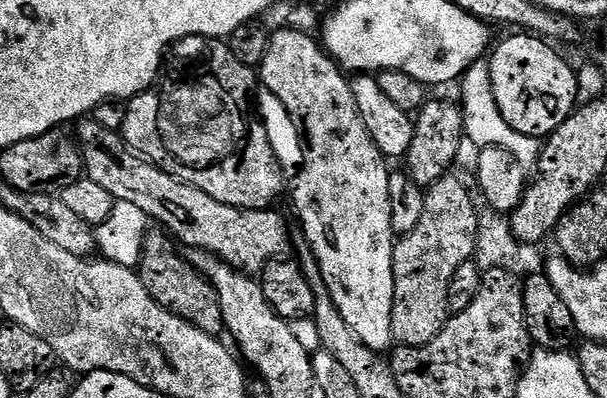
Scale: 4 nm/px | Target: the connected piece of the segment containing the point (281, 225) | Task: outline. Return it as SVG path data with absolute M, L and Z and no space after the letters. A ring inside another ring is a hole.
M93 116L83 117L77 126L76 141L78 150L82 154L82 169L85 177L100 184L100 188L109 192L115 202L127 201L134 207L139 207L151 223L157 224L163 231L169 232L183 247L185 247L184 245L190 246L191 251L205 250L207 254L213 254L220 261L227 262L232 268L251 276L261 272L268 263L281 259L285 255L282 253L291 249L292 232L286 228L285 222L276 212L277 209L244 210L240 206L220 204L220 200L212 200L212 196L208 196L208 192L200 192L200 188L172 176L161 170L156 164L152 164L147 158L135 152L122 139L119 131L109 130L102 127L101 124L96 124Z

